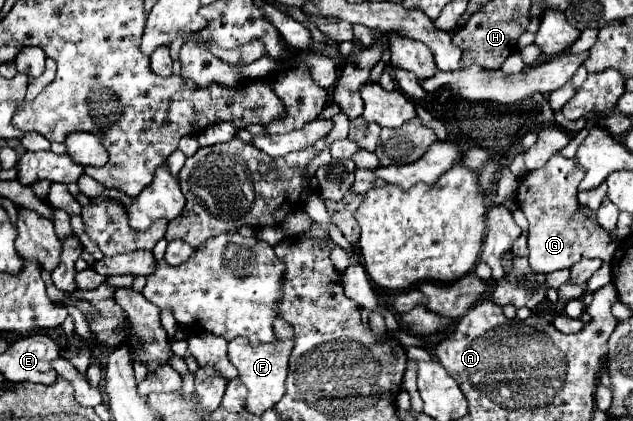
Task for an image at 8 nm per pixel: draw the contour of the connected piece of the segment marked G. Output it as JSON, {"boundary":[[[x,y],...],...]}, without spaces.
{"boundary":[[[556,152],[546,162],[546,166],[528,172],[524,178],[518,178],[516,202],[530,222],[528,262],[530,262],[530,268],[538,274],[570,268],[582,256],[600,258],[604,262],[610,262],[614,256],[616,244],[610,240],[608,232],[600,228],[594,218],[586,218],[584,214],[576,212],[580,208],[576,194],[578,194],[578,184],[582,178],[584,178],[584,172],[578,170],[576,162],[572,158],[564,158],[560,152]]]}

